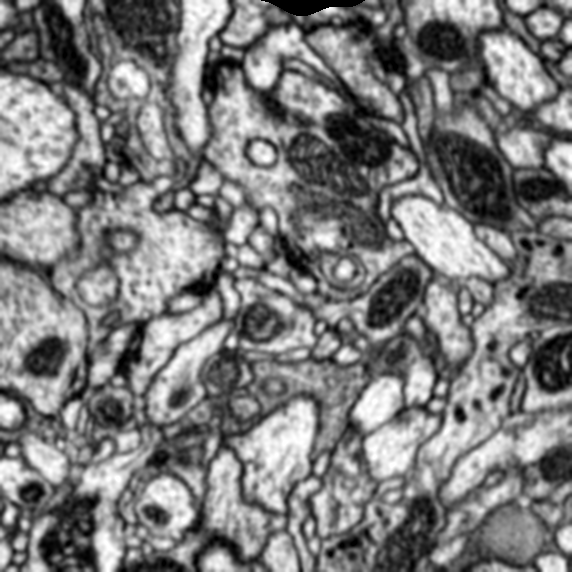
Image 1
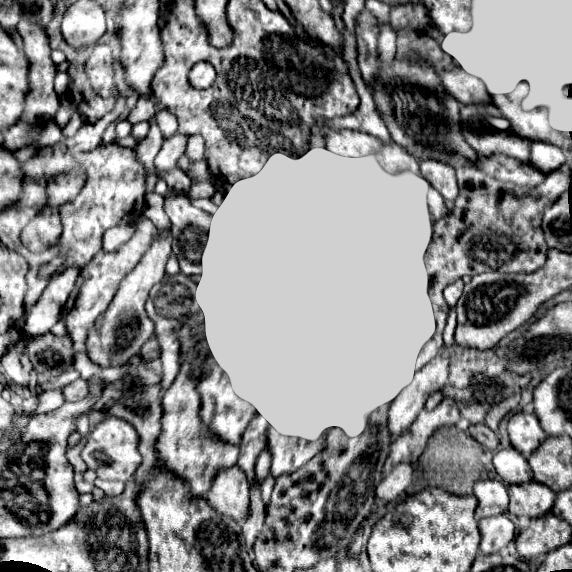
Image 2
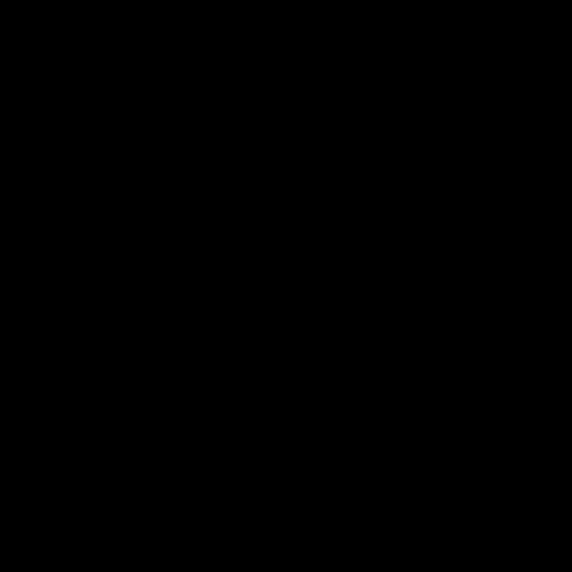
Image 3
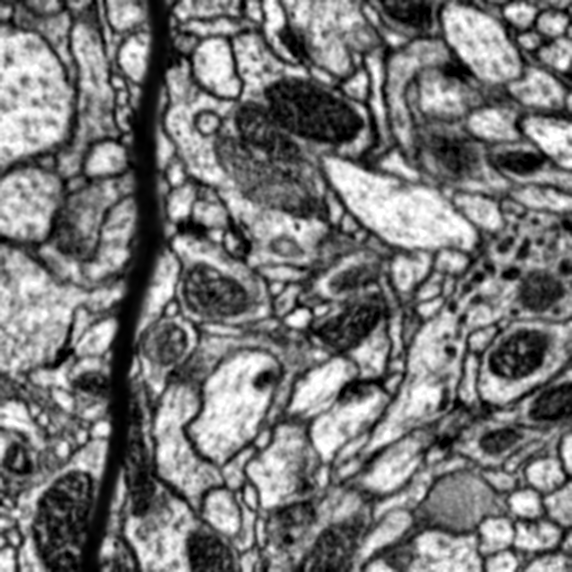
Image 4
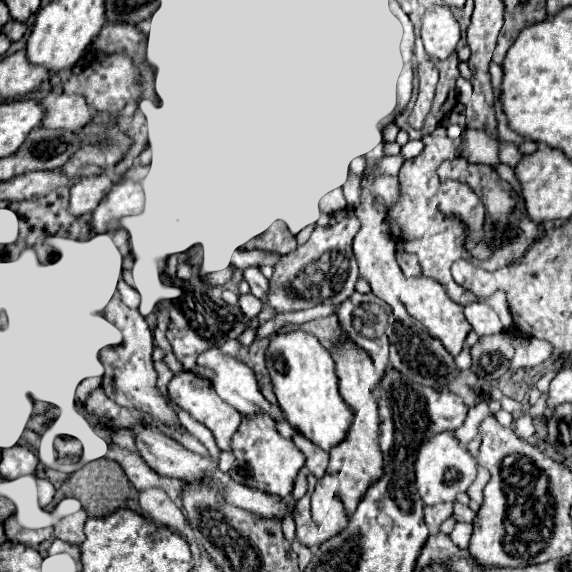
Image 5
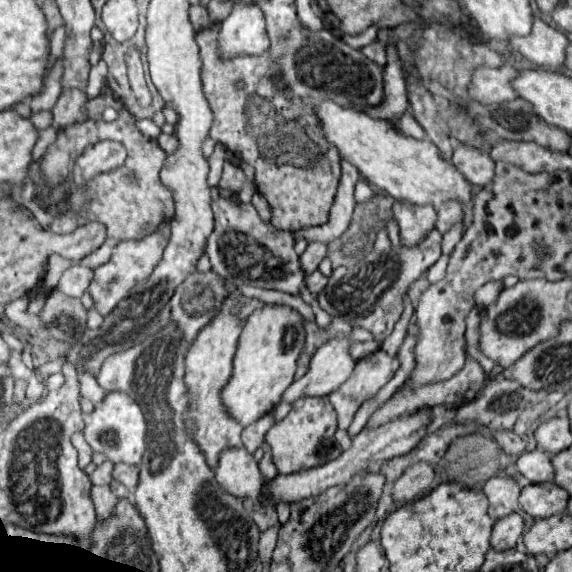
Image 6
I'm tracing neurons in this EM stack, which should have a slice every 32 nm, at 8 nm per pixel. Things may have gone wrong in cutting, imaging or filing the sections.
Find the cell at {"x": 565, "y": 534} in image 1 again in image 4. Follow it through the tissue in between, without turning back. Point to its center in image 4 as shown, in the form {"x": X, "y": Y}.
{"x": 525, "y": 502}

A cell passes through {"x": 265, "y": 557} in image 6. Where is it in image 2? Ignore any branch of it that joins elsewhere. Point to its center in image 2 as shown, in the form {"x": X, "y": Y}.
{"x": 252, "y": 529}

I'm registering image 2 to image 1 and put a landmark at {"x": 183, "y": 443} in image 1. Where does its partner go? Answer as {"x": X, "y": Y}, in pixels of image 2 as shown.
{"x": 134, "y": 385}

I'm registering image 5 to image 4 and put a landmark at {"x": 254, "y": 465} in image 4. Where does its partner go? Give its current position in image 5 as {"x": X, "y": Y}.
{"x": 292, "y": 454}

